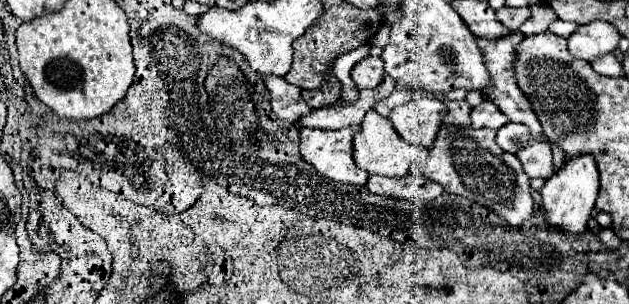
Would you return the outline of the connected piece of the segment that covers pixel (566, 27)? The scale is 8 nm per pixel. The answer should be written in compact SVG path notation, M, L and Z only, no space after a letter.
M557 19L553 25L549 25L549 31L551 33L555 33L555 35L561 35L561 37L569 37L569 33L573 33L577 29L577 25L575 23L569 23L569 21L561 21L561 19Z

